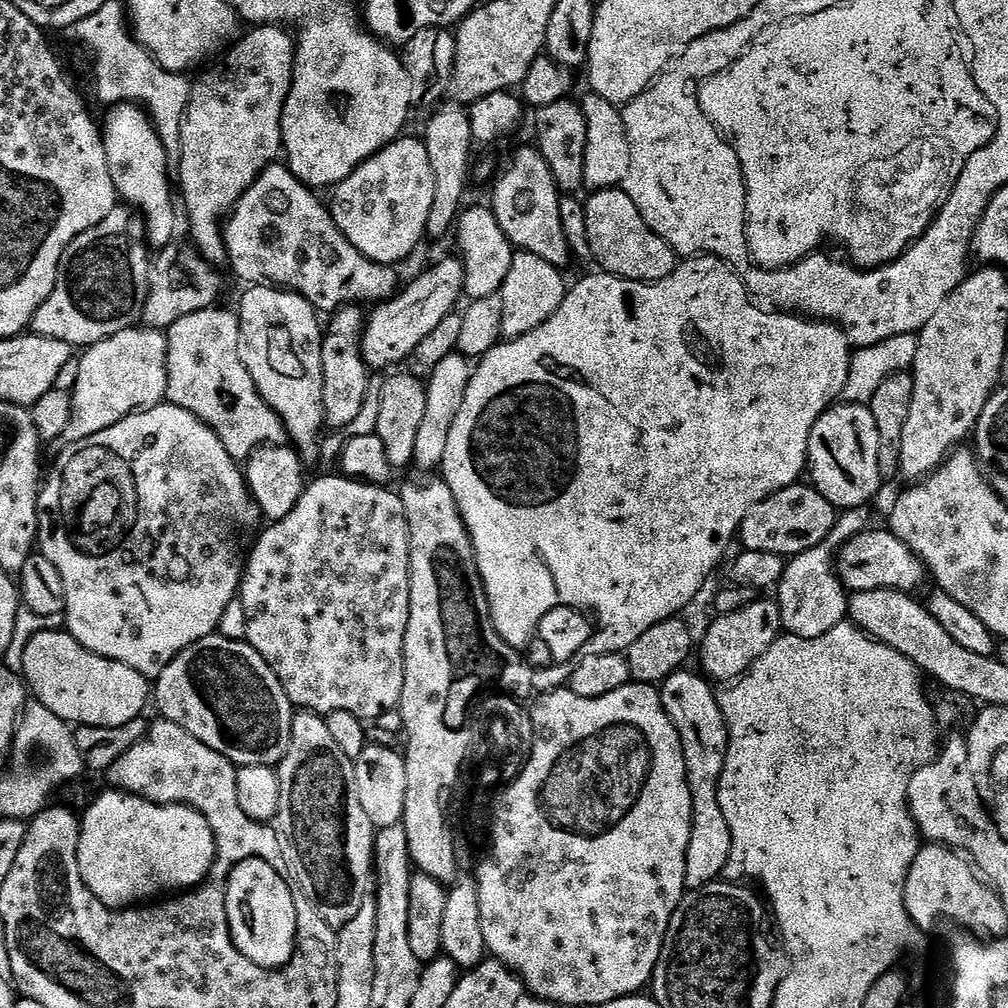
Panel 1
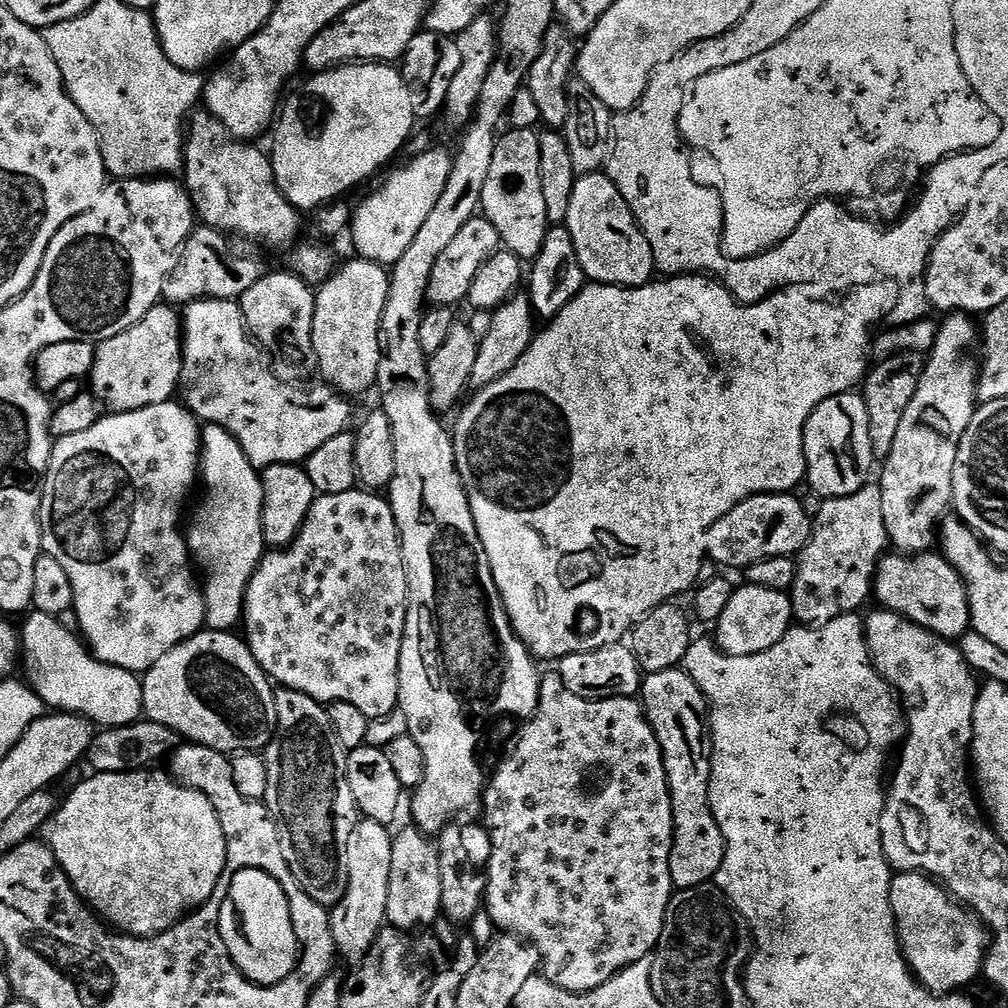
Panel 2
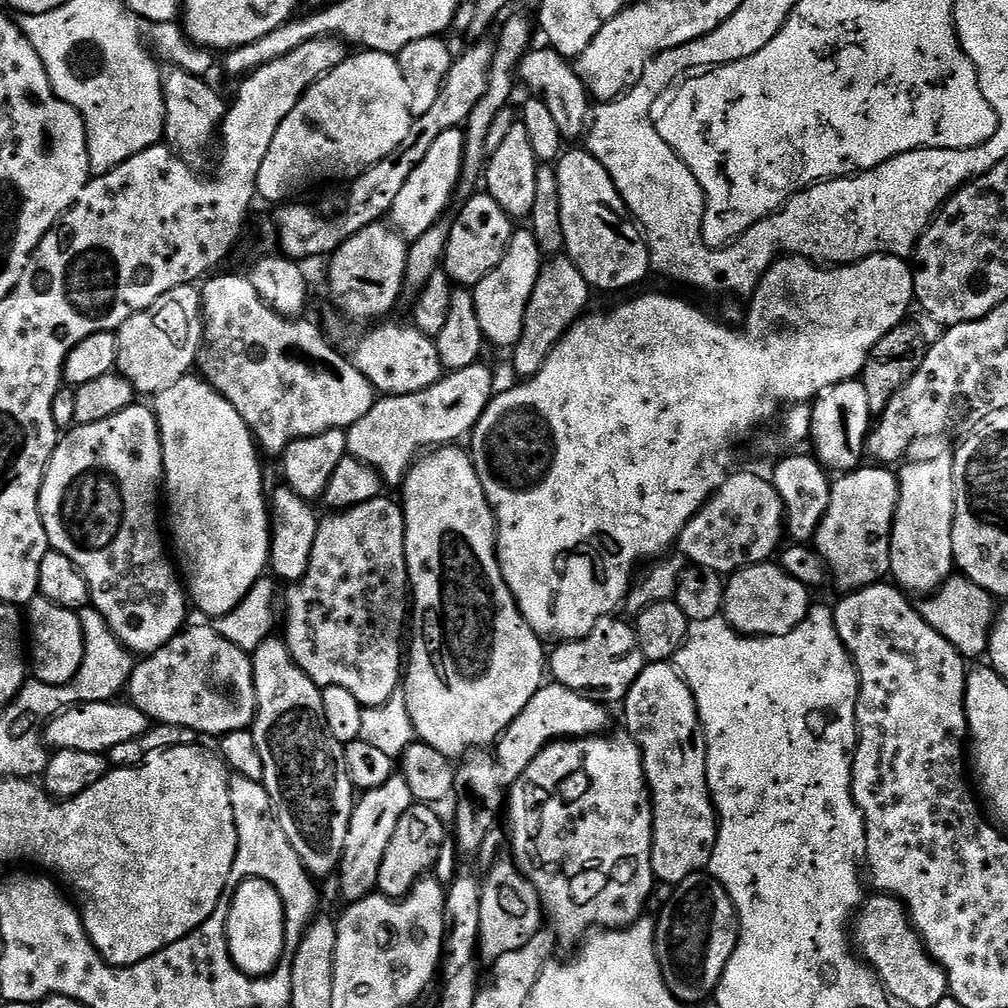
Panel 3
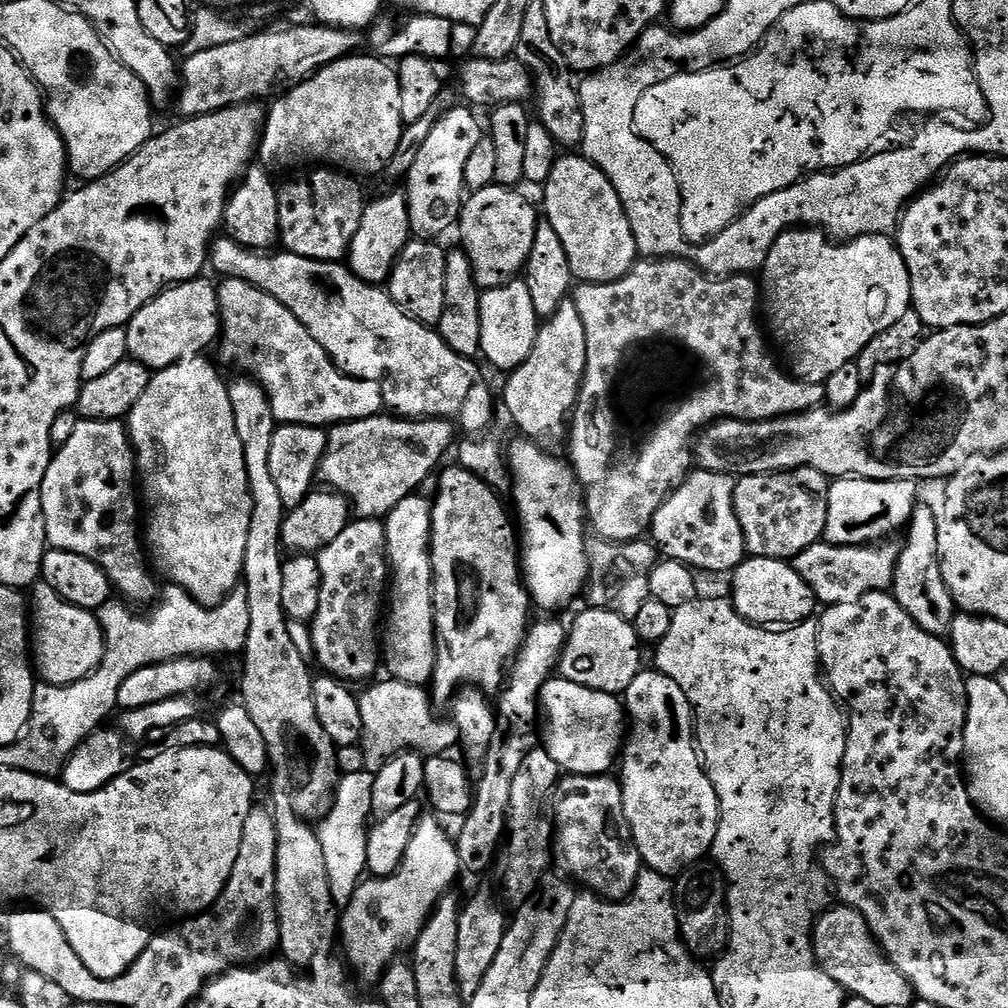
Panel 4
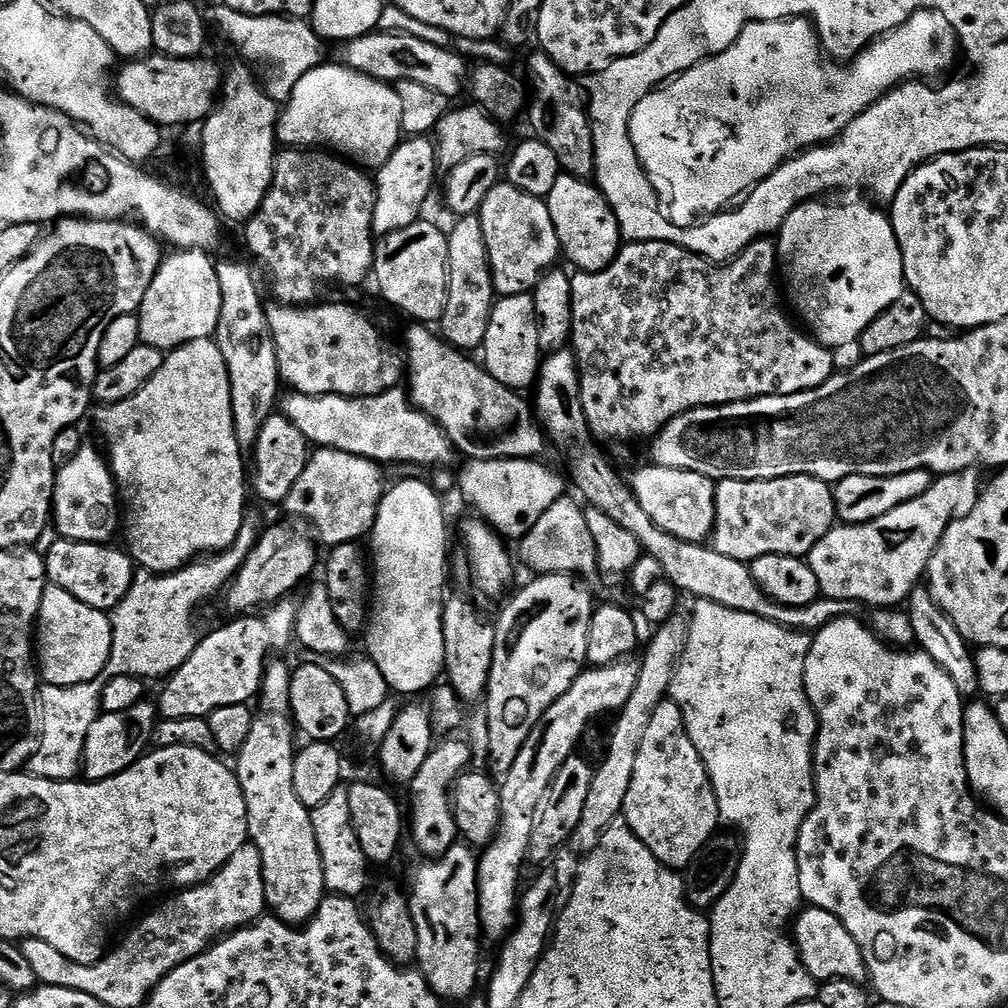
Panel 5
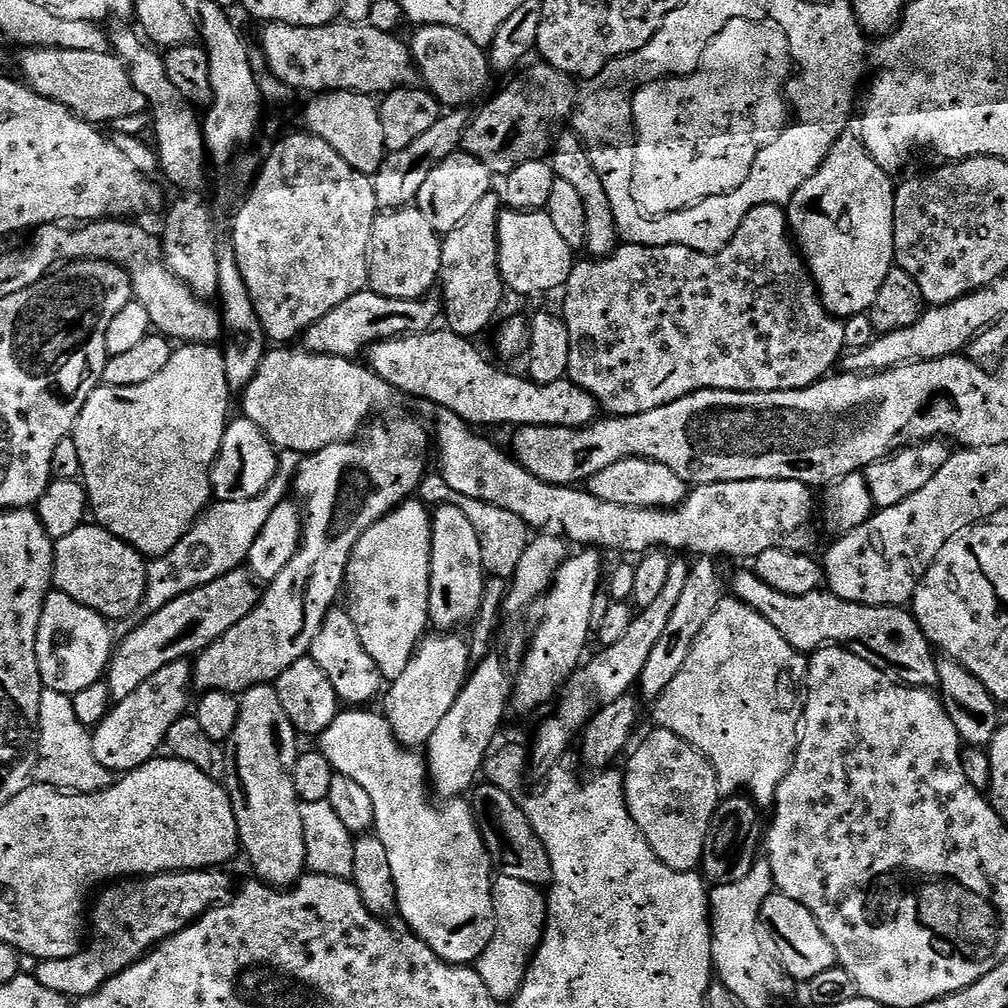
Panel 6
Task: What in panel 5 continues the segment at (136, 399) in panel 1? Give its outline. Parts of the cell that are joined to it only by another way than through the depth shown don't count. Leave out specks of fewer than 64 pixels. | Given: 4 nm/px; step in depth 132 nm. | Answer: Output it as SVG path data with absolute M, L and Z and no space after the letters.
M196 248L176 250L173 256L165 255L160 262L160 269L154 274L154 282L150 282L150 290L146 290L146 298L140 303L140 338L143 343L160 349L167 354L183 344L210 340L216 335L218 314L222 312L222 290L218 287L217 261L207 252L199 252Z

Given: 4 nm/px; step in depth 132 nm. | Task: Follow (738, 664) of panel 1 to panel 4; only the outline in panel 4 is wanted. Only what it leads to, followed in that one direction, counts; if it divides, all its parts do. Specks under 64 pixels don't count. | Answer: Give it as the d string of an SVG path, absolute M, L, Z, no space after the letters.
M748 556L731 573L730 579L732 579L730 599L736 607L736 613L751 624L791 626L801 624L803 620L813 619L817 611L818 601L814 590L810 590L810 586L806 586L806 582L798 578L789 561Z

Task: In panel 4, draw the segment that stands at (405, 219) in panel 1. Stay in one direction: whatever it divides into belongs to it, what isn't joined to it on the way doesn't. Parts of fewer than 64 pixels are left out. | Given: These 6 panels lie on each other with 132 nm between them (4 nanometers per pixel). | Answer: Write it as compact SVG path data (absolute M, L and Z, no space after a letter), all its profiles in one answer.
M457 106L450 109L430 130L430 138L422 142L414 166L410 166L406 177L406 195L412 236L421 240L440 238L448 227L455 225L460 218L460 209L466 199L464 171L466 158L474 151L474 146L482 139L480 124L476 121L473 109L468 106Z

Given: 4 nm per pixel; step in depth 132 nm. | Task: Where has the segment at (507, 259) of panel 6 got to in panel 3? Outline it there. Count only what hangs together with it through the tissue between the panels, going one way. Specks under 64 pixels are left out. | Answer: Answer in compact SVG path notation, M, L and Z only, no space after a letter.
M487 194L472 196L465 202L456 221L451 221L448 229L448 249L444 251L443 271L448 273L453 285L464 290L472 290L476 284L490 274L495 266L503 260L514 237L513 217L507 216Z

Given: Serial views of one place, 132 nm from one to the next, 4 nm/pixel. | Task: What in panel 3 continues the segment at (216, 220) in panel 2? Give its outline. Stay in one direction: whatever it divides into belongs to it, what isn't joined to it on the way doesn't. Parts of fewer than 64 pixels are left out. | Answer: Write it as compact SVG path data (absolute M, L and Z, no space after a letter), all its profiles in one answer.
M169 67L163 73L164 81L164 140L177 153L187 153L187 148L204 148L213 143L224 119L226 100L223 100L207 83L207 79L188 73L183 68Z

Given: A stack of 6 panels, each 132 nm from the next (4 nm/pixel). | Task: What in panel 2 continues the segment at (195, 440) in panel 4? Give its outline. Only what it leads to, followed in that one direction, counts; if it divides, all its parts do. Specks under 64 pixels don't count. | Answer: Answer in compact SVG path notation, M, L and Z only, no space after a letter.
M217 424L203 429L200 471L204 501L192 525L186 528L188 550L202 573L205 625L213 632L232 632L235 624L237 627L244 619L248 583L266 551L262 522L264 481L235 437Z

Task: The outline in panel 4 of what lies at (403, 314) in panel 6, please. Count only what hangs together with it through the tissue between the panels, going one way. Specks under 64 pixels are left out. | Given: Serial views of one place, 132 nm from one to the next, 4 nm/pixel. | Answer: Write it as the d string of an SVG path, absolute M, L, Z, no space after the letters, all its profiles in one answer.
M221 279L218 284L220 298L220 348L221 365L229 364L237 368L237 373L251 374L256 383L261 384L268 395L270 410L277 425L305 424L311 428L335 426L350 420L365 420L371 416L381 415L385 411L384 395L373 380L354 380L346 378L344 371L332 363L332 359L318 346L310 336L310 330L270 294L258 290L249 280Z

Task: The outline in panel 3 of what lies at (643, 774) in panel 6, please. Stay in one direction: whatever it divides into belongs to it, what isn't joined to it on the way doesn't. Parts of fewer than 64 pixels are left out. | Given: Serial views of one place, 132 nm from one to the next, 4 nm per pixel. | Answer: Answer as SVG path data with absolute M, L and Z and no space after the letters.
M648 662L634 686L630 686L627 698L622 701L623 708L623 727L640 747L648 794L652 797L652 869L661 885L675 886L690 878L690 874L707 869L714 854L718 827L716 807L708 789L704 730L700 727L694 694L690 694L690 686L671 663Z

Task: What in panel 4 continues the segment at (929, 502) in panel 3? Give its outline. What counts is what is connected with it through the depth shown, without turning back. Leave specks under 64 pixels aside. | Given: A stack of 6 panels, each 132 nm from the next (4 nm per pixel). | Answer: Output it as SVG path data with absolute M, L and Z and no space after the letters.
M924 502L917 503L912 512L912 519L906 525L908 537L902 540L900 557L896 563L896 573L892 579L890 589L896 597L898 606L922 626L930 634L943 637L948 627L952 625L952 619L958 615L956 602L953 600L946 582L942 578L940 559L938 558L938 526L936 525L937 513Z

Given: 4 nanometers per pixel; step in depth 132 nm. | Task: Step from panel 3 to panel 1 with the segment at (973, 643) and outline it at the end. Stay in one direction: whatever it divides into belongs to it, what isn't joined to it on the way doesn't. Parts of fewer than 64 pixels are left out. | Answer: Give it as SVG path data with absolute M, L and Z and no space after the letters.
M869 527L854 538L850 538L834 557L834 567L840 581L849 593L866 590L896 590L909 594L919 593L919 588L926 581L926 569L923 562L916 557L887 527Z

